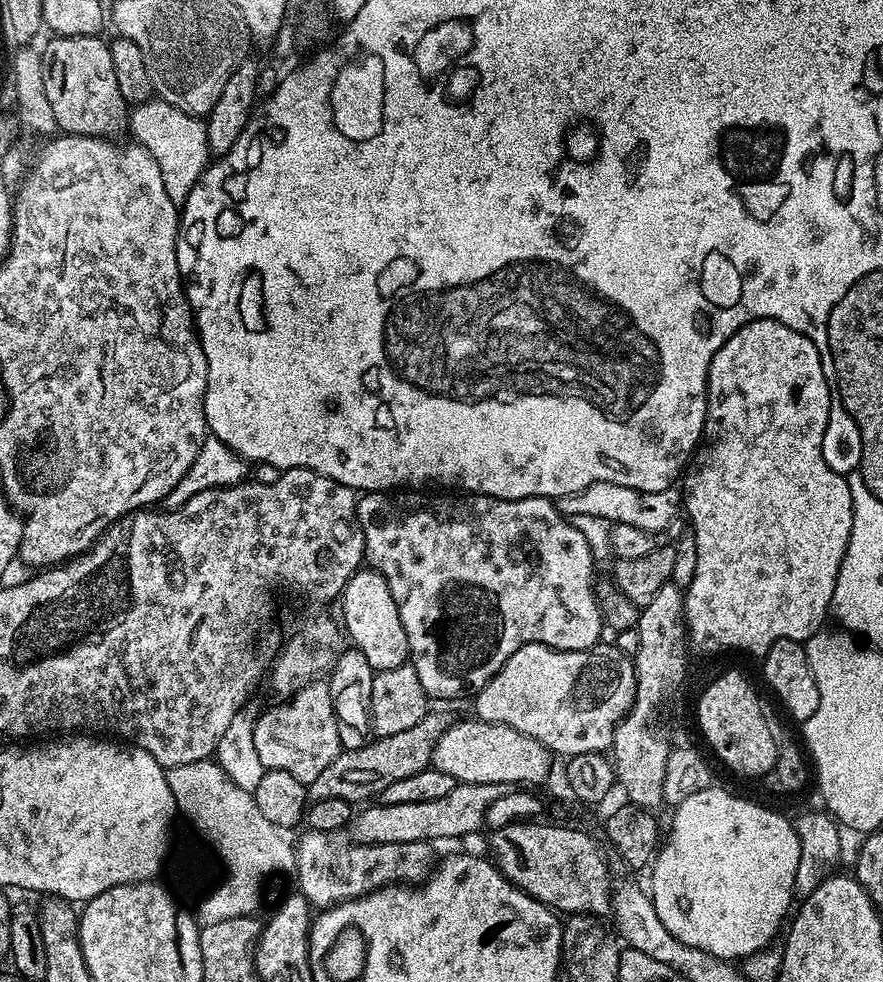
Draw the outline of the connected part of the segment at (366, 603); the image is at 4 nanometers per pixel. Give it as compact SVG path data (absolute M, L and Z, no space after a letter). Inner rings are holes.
M367 566L361 567L346 582L344 591L338 597L339 604L340 612L344 615L343 631L354 647L366 654L366 662L370 662L373 672L394 670L409 663L406 626L402 626L402 617L394 603L394 594L390 594L390 586L380 572Z

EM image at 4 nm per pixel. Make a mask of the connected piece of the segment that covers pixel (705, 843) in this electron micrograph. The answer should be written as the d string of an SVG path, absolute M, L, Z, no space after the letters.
M711 786L696 794L691 794L690 798L674 808L672 814L672 829L666 832L666 839L657 851L654 863L650 868L650 873L652 872L652 888L650 887L652 905L654 910L658 910L658 918L662 918L662 926L666 926L666 930L670 930L670 934L674 934L674 938L678 938L678 942L682 942L686 946L694 946L720 960L740 962L753 956L755 952L765 951L771 945L768 943L775 938L776 931L779 930L780 923L784 920L784 915L786 915L786 920L793 907L792 887L796 884L796 875L800 870L802 871L800 836L796 832L795 823L791 819L788 821L782 813L775 812L772 808L763 808L762 805L755 804L752 800L743 800L742 797L735 796L734 793L727 792L724 788L717 788L717 786Z

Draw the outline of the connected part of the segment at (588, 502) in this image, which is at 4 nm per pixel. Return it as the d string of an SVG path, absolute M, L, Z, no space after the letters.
M594 482L586 486L586 490L555 497L554 503L556 509L566 517L590 514L611 521L612 524L638 526L638 530L646 530L649 534L657 534L656 532L660 534L665 531L670 518L674 518L681 511L682 496L675 487L661 492L643 492L630 486L618 486L614 482Z

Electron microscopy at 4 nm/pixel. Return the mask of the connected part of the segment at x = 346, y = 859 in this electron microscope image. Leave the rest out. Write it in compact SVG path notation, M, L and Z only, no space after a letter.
M304 830L296 844L296 853L292 856L292 868L296 871L296 884L299 895L308 899L309 905L323 910L340 904L344 900L357 900L370 892L377 892L394 884L419 886L432 875L438 864L438 855L431 843L426 841L406 842L396 845L360 844L344 834L335 832L314 832Z

